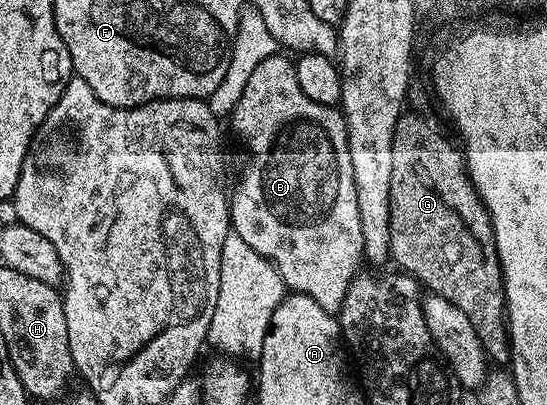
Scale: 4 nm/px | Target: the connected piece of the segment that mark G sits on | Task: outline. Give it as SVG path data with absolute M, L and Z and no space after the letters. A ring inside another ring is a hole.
M402 113L401 117L398 118L395 136L391 144L391 244L389 245L389 257L392 265L397 265L394 267L400 268L406 274L412 274L428 293L441 294L448 302L455 304L455 308L459 308L459 312L463 312L467 315L467 320L471 320L471 324L475 328L475 336L479 336L486 355L492 361L494 358L497 362L508 363L509 327L505 320L505 288L501 285L501 261L495 248L493 225L489 219L489 213L485 203L478 196L477 189L473 186L473 181L465 172L462 151L454 143L453 147L435 127L429 126L427 119L420 118L417 114L409 113Z

